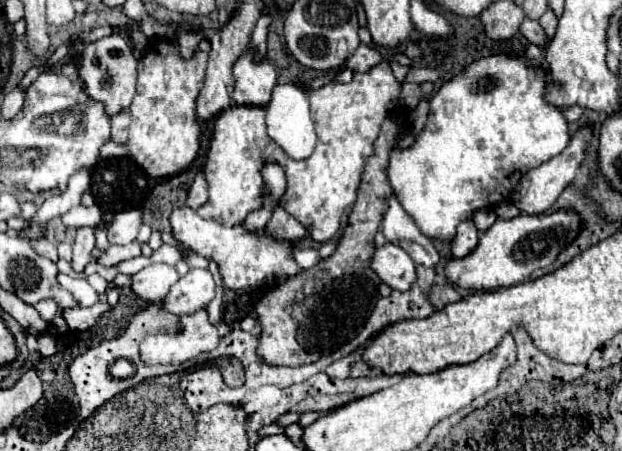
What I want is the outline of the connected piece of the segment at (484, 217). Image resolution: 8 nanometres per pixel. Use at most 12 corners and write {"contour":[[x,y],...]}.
{"contour":[[479,210],[473,216],[477,230],[487,230],[497,220],[495,210]]}

